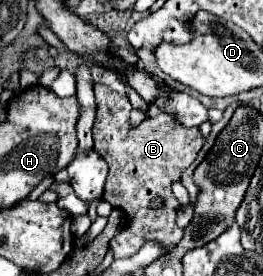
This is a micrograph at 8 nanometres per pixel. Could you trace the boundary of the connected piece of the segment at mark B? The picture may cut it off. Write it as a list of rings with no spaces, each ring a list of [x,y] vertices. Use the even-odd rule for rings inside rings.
[[[96,83],[96,119],[92,127],[94,147],[100,151],[104,161],[108,163],[110,171],[104,185],[104,195],[112,207],[118,207],[126,213],[128,227],[124,227],[112,241],[110,249],[114,259],[132,257],[146,241],[166,241],[166,245],[174,247],[182,239],[182,229],[176,227],[176,211],[180,203],[174,199],[170,185],[180,179],[182,171],[192,165],[196,153],[204,145],[204,137],[198,127],[184,127],[172,115],[160,113],[155,117],[148,117],[136,129],[130,129],[130,101],[128,97],[118,95],[106,85]],[[162,197],[166,205],[158,211],[150,209],[150,199]]]

